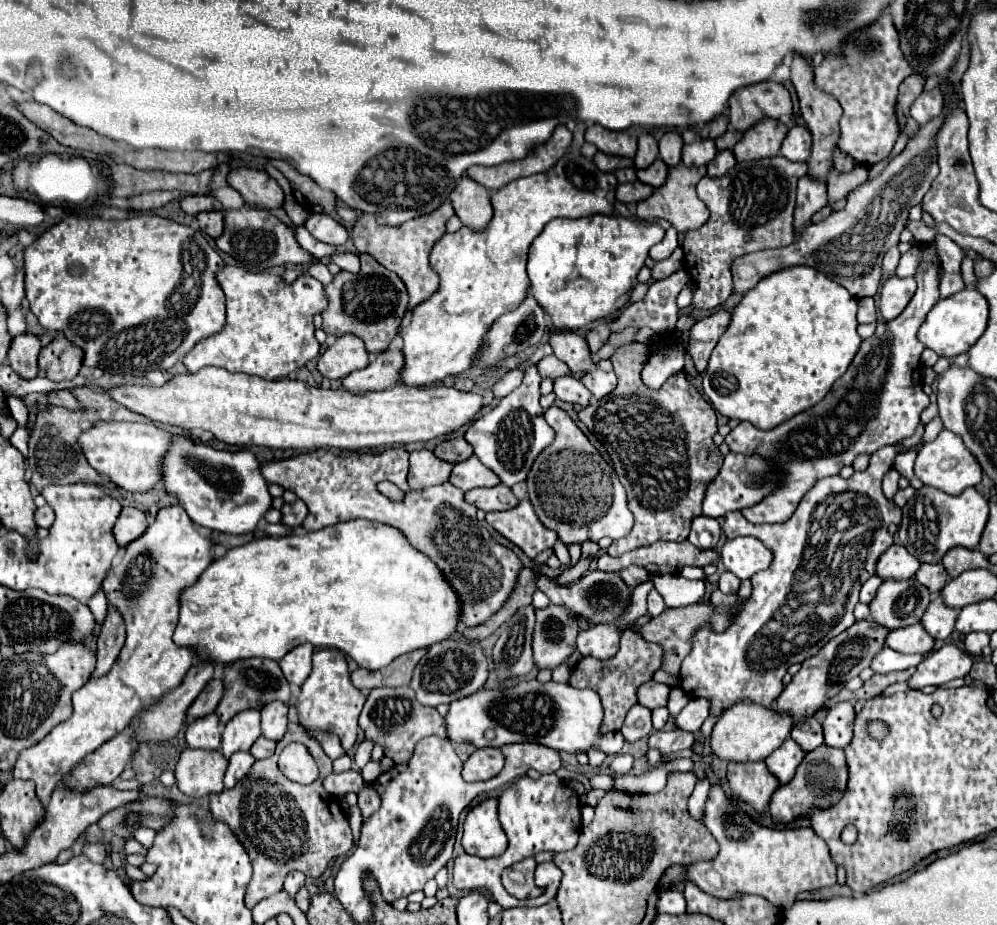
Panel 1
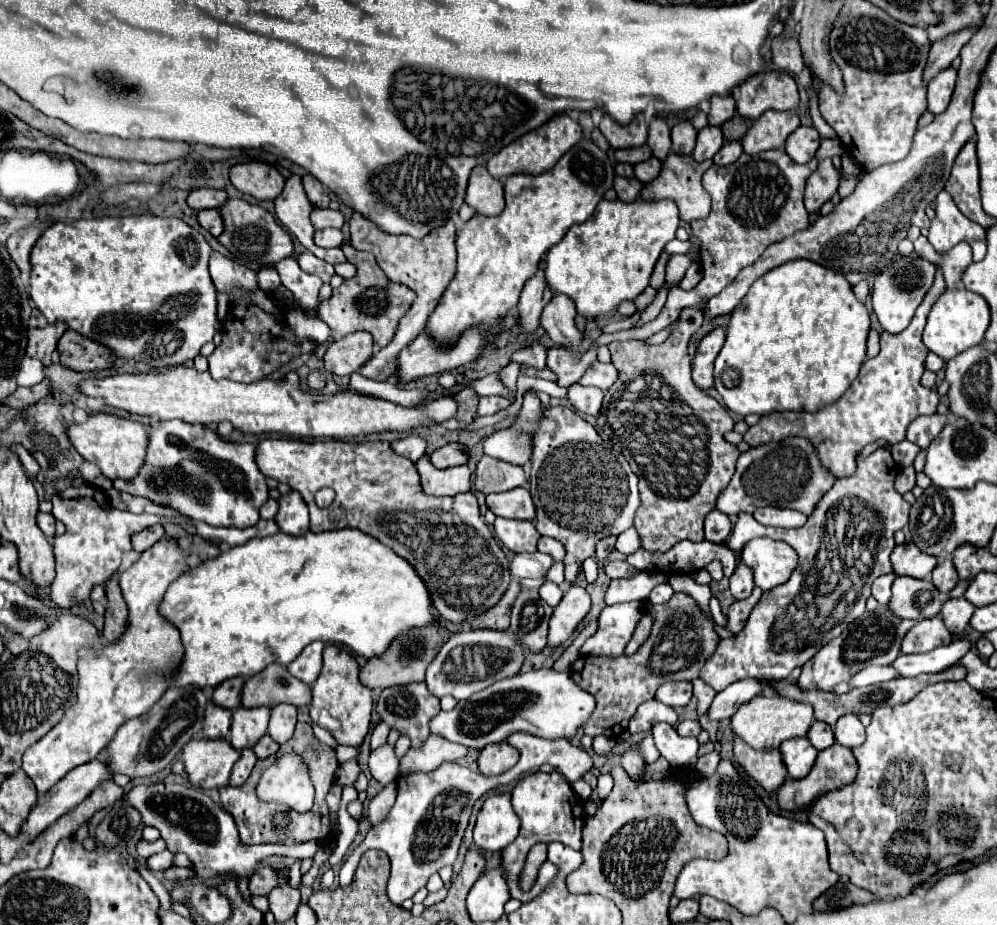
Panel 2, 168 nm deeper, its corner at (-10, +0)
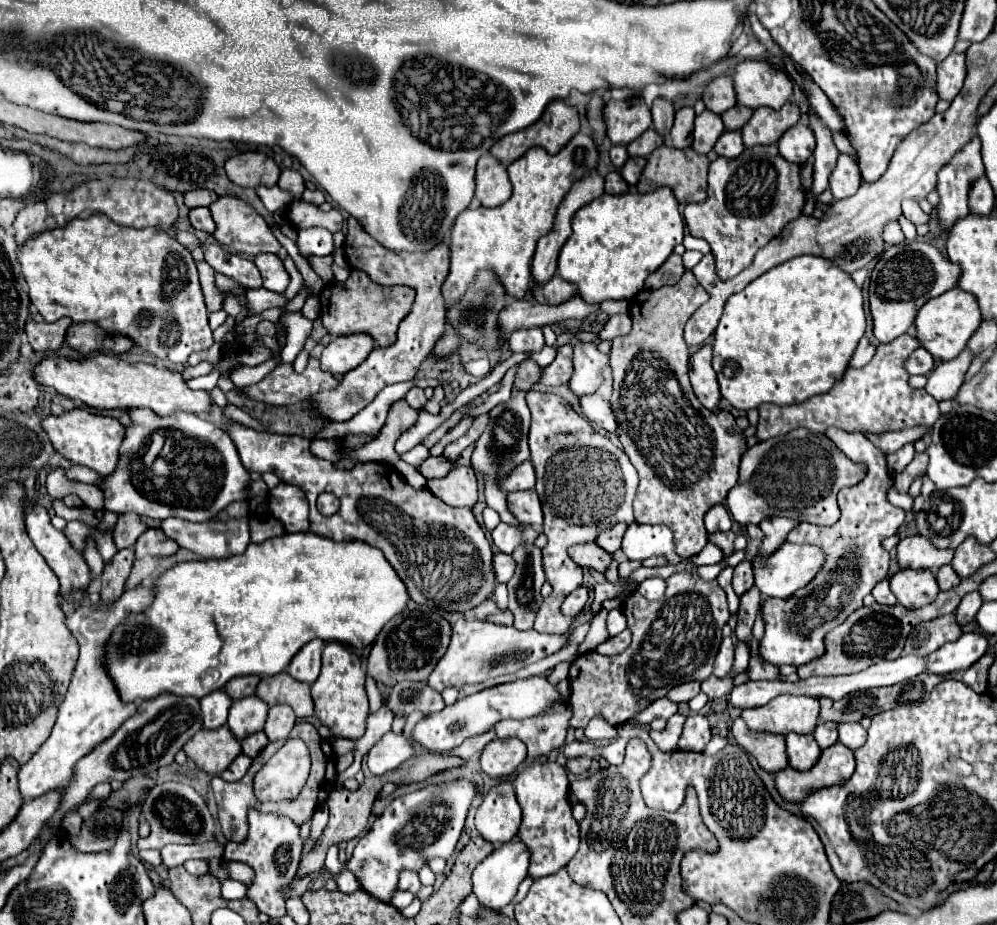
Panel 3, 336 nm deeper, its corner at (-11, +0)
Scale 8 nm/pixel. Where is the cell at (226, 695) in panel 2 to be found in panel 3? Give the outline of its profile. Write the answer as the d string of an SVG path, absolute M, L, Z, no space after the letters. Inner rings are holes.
M239 676L235 680L229 680L227 682L227 694L233 698L233 700L239 700L239 698L245 698L245 696L251 696L255 694L255 688L259 684L259 676Z

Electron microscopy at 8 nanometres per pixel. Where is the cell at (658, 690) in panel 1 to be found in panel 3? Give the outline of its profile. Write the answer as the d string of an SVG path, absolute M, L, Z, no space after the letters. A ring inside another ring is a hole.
M685 682L685 684L679 684L675 688L669 690L667 698L673 700L673 702L689 702L693 696L697 696L701 690L701 684L699 682Z

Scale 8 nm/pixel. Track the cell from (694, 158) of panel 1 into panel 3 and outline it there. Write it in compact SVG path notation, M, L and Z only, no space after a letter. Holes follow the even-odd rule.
M703 110L697 118L695 118L695 130L693 130L693 150L697 154L707 154L717 138L725 132L725 126L721 122L721 116L715 116L713 112Z

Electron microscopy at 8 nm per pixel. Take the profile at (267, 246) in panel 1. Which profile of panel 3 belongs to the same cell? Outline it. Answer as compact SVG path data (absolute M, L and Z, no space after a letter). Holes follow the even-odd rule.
M221 196L209 206L209 210L211 210L211 216L213 216L215 224L217 224L213 236L217 238L219 244L229 246L233 252L237 252L241 256L251 256L251 258L257 256L257 254L263 254L263 252L271 252L271 254L279 252L281 244L273 236L267 222L249 204L245 204L243 200L233 198L233 196Z

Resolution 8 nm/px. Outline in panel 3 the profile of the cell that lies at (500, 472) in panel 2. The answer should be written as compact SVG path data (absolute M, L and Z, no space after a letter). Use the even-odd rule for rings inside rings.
M531 460L523 462L521 466L517 466L517 468L511 472L511 476L505 480L503 486L505 486L509 492L535 488L535 468L533 468Z

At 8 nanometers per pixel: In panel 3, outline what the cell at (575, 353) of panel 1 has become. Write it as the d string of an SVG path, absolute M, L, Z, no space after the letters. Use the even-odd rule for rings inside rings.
M555 274L549 282L537 284L531 282L531 294L535 296L537 302L541 304L561 304L569 300L577 292L575 284L567 284L559 274Z

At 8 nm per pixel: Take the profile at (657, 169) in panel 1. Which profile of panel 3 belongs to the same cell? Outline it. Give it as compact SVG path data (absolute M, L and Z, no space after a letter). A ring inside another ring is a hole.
M629 158L619 172L621 172L621 176L627 180L629 186L635 186L635 184L639 182L639 176L641 176L645 164L647 164L645 158Z

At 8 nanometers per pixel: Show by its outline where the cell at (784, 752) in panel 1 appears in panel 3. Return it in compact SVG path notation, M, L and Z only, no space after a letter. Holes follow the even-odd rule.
M787 734L787 756L789 766L795 770L809 770L821 756L821 748L813 734Z

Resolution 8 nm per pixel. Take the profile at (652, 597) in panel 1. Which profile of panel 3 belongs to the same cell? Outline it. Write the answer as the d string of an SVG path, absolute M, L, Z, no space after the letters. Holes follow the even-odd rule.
M647 578L637 586L637 592L643 594L647 600L659 600L665 592L665 582L661 578Z

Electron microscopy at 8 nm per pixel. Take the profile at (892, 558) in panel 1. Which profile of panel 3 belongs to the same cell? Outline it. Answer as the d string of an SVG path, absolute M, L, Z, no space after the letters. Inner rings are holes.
M913 534L907 536L899 542L897 546L897 562L901 568L911 568L911 570L937 570L945 564L951 564L953 560L953 550L945 548L939 550L927 540L925 536Z

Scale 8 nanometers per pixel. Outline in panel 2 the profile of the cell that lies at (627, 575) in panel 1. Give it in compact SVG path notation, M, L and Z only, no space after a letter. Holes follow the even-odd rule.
M614 560L614 562L608 562L606 564L606 574L610 578L632 578L638 570L636 568L630 568L630 564L626 560Z

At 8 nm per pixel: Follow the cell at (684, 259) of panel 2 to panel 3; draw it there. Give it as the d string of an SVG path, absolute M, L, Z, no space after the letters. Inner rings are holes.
M685 272L683 278L673 286L663 286L659 290L643 290L635 300L629 302L629 316L633 328L629 334L613 340L611 346L611 370L613 370L613 394L611 406L615 416L655 416L655 420L617 420L619 440L631 464L639 472L639 486L633 500L635 520L639 524L665 524L675 534L677 554L687 560L695 556L707 544L707 530L703 526L705 512L723 502L729 490L739 480L739 460L747 450L747 440L743 430L737 428L731 412L709 412L693 394L687 364L689 348L683 340L683 326L701 304L709 300L705 288L695 280L693 272Z

